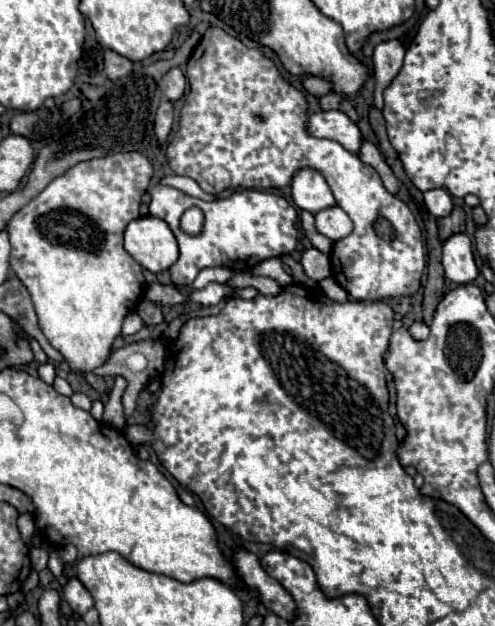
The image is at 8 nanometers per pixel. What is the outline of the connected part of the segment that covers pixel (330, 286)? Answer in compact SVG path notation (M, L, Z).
M332 277L320 281L320 289L324 291L326 297L330 297L330 299L334 299L334 301L338 301L338 303L346 303L346 301L348 301L348 293L346 293Z

